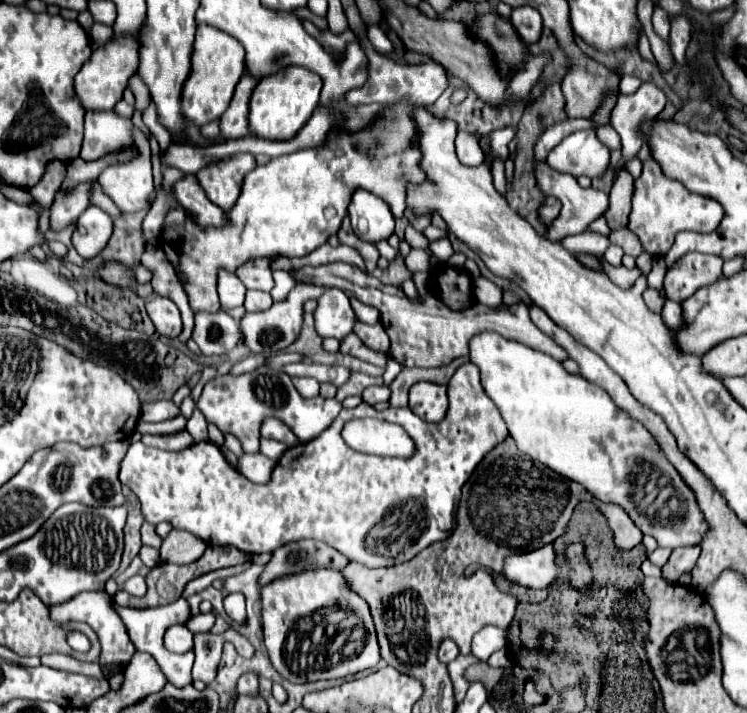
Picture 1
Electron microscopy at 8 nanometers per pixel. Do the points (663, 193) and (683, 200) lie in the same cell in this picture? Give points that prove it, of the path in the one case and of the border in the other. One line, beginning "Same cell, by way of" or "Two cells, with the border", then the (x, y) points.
Same cell, by way of (677, 210)

